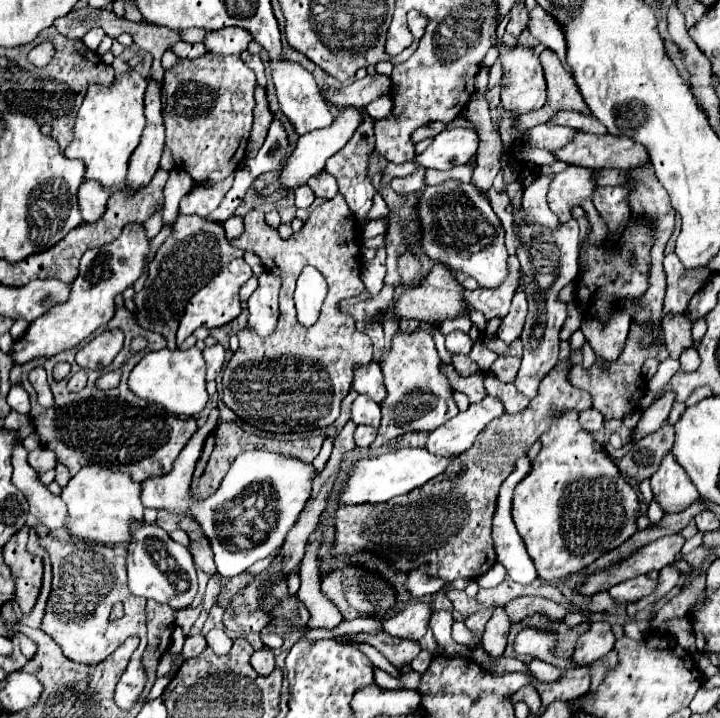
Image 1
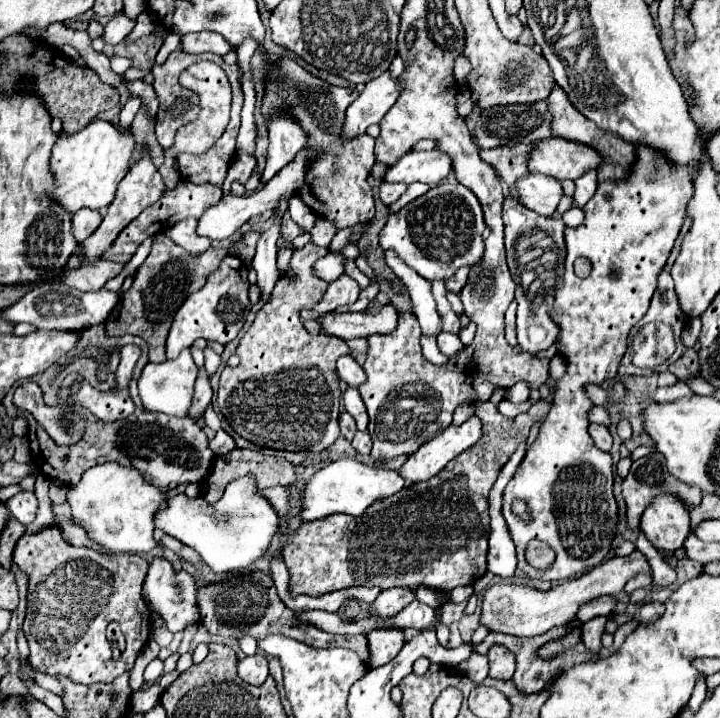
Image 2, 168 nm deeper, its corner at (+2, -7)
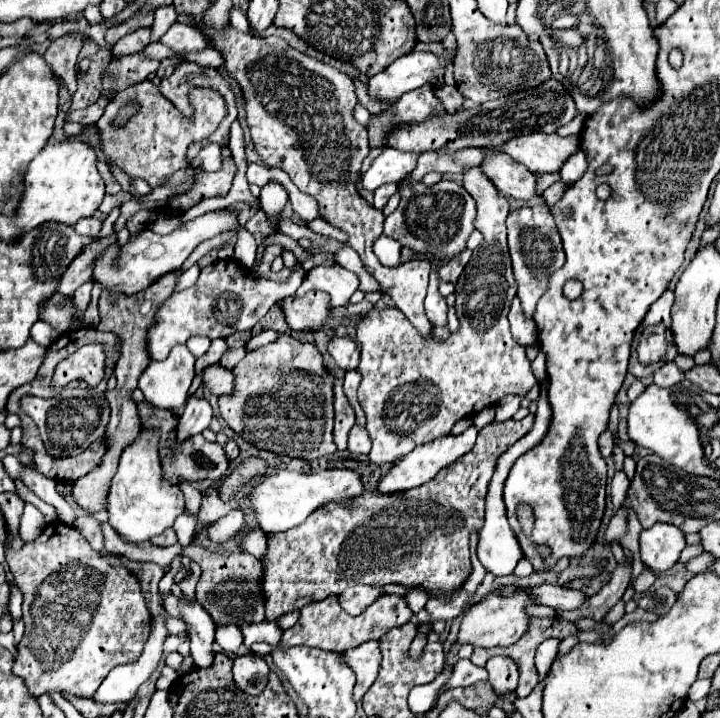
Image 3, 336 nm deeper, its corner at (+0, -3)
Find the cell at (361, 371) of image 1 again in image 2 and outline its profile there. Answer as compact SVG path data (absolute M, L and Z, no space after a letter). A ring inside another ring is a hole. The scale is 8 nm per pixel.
M348 355L340 357L336 367L338 367L340 379L346 381L350 387L360 387L360 383L364 383L364 369L362 365L356 363L354 357L348 357Z

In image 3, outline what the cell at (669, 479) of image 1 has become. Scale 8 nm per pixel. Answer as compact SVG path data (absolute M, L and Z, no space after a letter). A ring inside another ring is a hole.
M656 523L652 529L644 529L640 533L640 559L644 567L654 573L672 569L684 547L684 533L668 523Z

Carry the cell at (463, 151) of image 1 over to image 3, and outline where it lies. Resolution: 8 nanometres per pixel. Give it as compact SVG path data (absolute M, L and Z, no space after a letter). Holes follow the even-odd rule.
M382 149L382 153L374 159L370 169L362 173L360 183L368 191L376 191L384 183L398 183L404 175L408 175L416 165L418 155L410 155L396 149Z

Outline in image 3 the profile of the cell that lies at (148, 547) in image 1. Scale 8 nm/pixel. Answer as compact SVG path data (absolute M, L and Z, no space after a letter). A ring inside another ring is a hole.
M184 597L178 599L178 605L182 609L182 619L188 625L188 635L190 635L190 647L192 647L192 659L196 663L198 669L206 669L212 665L214 661L214 631L216 625L210 619L210 615L206 615L204 607L198 605L196 601L192 605L186 603Z

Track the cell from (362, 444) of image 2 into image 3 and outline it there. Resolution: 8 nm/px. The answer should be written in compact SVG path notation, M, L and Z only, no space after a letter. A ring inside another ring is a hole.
M354 425L348 433L348 451L354 455L368 455L370 453L370 435L364 427Z

